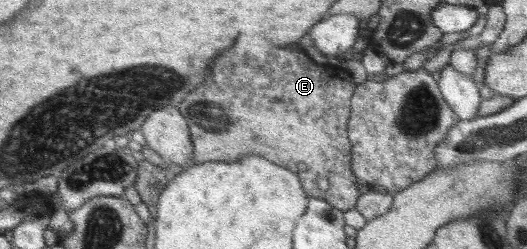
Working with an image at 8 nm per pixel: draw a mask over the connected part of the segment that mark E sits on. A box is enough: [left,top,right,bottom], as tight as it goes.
[179,35,363,212]

